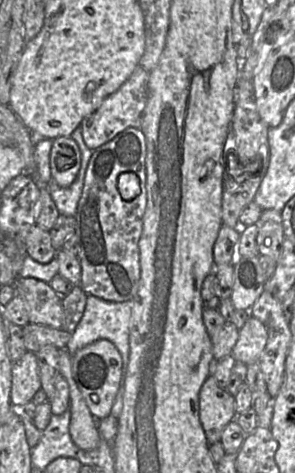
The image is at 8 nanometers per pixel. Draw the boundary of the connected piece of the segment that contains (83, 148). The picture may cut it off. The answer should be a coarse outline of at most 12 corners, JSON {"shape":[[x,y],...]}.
{"shape":[[80,126],[70,137],[78,144],[81,165],[74,182],[46,186],[59,214],[75,217],[93,150],[85,144]]}

